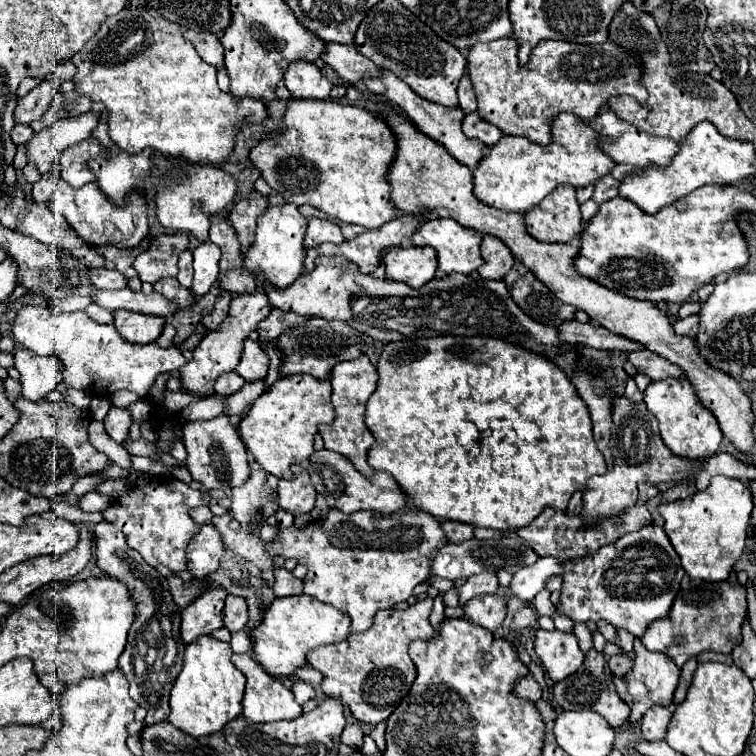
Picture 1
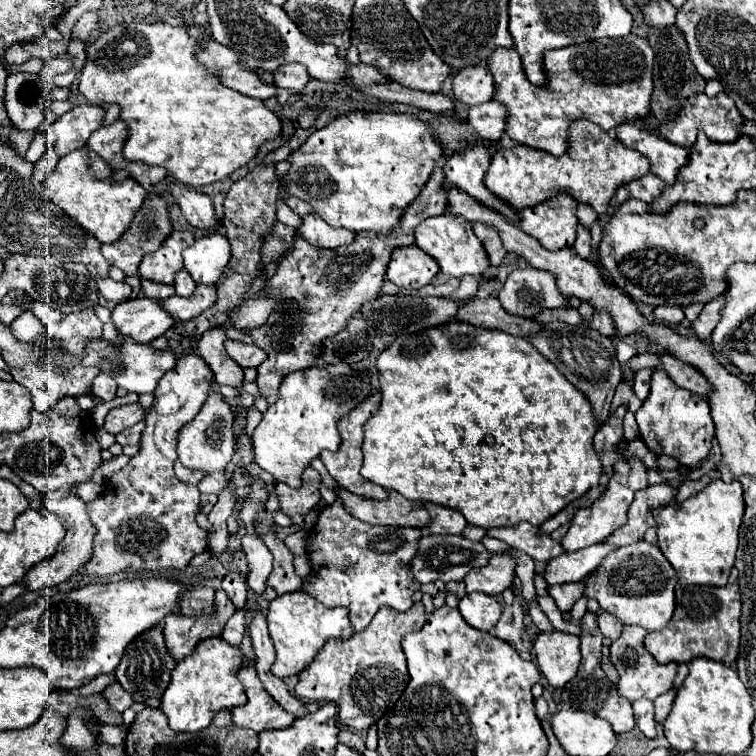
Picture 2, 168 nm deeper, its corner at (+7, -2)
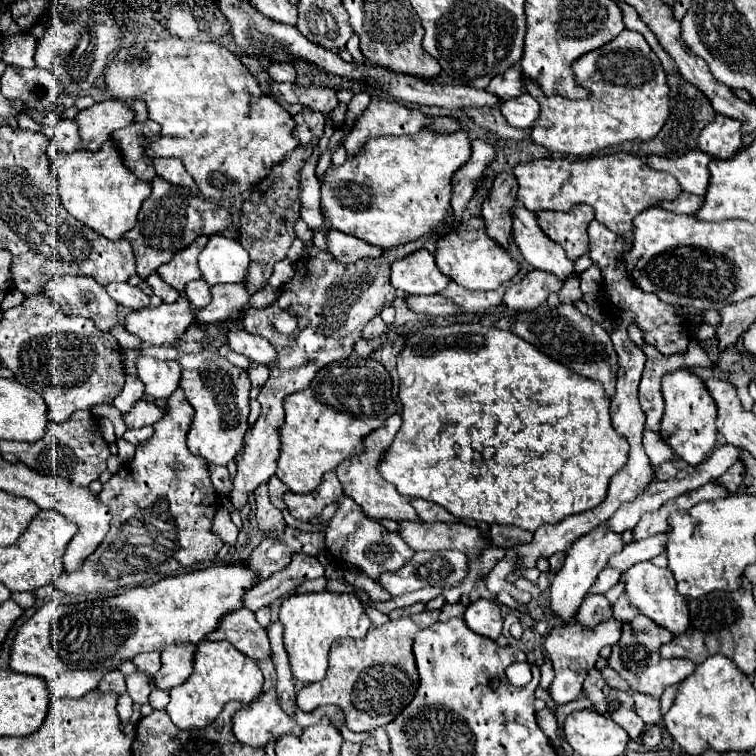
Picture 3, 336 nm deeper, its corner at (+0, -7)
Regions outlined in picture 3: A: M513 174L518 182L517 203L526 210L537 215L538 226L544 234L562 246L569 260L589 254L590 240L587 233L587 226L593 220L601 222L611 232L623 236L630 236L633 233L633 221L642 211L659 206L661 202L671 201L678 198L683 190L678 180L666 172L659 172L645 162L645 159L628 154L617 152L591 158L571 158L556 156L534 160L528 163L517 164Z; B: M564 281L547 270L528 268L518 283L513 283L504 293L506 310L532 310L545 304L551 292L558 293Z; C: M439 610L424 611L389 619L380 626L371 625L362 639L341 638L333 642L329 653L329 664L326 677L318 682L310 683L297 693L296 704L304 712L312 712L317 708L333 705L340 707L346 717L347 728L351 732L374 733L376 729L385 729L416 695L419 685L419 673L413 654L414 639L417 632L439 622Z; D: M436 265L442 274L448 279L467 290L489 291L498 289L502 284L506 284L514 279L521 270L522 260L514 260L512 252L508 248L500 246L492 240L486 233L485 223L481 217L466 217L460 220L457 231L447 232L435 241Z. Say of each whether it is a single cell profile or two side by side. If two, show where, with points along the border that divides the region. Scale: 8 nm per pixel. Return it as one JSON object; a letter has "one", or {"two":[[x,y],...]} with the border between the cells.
{"A":{"two":[[535,213],[541,210],[566,211],[574,205],[586,203],[594,211],[595,218]]},"B":"one","C":"one","D":"one"}

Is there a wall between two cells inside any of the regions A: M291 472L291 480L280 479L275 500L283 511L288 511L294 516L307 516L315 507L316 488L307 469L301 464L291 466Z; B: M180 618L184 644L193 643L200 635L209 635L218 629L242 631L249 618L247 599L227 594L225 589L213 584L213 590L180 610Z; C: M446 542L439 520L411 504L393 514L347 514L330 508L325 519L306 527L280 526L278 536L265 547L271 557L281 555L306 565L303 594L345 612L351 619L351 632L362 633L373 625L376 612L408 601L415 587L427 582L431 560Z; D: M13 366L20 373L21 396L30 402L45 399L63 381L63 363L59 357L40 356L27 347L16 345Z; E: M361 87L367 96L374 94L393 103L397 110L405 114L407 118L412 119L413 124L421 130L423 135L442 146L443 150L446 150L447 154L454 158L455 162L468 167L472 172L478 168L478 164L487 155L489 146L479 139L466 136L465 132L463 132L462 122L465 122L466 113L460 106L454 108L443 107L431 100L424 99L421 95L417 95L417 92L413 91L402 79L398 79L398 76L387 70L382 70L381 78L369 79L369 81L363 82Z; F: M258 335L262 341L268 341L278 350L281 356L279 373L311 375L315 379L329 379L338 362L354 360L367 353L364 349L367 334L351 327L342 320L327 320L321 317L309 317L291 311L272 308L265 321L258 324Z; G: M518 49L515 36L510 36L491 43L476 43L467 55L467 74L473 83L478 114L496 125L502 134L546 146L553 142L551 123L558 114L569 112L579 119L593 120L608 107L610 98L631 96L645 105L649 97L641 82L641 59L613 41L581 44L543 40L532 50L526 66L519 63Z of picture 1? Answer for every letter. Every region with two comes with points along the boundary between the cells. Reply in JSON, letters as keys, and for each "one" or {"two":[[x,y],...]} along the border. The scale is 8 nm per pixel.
{"A":"one","B":{"two":[[227,594],[222,609],[225,627]]},"C":"one","D":"one","E":"one","F":{"two":[[307,318],[304,322],[297,323],[289,328],[276,341],[276,345]]},"G":"one"}

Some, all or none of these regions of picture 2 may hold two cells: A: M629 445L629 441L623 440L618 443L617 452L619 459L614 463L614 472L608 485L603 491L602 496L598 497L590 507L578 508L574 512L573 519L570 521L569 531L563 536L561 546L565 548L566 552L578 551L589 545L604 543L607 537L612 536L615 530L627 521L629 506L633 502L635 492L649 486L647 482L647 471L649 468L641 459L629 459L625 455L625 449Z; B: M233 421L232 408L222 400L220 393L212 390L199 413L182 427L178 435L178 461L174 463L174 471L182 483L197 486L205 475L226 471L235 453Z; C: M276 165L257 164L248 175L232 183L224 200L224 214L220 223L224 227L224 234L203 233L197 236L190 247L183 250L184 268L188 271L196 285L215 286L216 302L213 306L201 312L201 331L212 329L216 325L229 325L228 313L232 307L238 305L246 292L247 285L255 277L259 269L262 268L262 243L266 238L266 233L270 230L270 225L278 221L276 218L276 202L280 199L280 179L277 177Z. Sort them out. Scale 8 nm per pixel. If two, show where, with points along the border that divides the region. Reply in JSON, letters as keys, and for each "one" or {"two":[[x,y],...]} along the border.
{"A":"one","B":{"two":[[178,459],[187,468],[200,470],[206,474]]},"C":{"two":[[224,233],[230,247],[230,258],[214,285]]}}

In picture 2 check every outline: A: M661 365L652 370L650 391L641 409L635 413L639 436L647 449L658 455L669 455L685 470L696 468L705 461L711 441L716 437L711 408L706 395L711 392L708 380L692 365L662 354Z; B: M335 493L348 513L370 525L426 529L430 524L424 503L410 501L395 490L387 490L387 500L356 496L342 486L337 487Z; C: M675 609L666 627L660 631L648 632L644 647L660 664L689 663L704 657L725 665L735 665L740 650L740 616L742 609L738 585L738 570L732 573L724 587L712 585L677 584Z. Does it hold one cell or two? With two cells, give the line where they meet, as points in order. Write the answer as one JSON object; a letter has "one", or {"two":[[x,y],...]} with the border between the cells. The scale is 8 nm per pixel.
{"A":{"two":[[657,369],[661,369],[674,384],[704,397]]},"B":"one","C":"one"}

